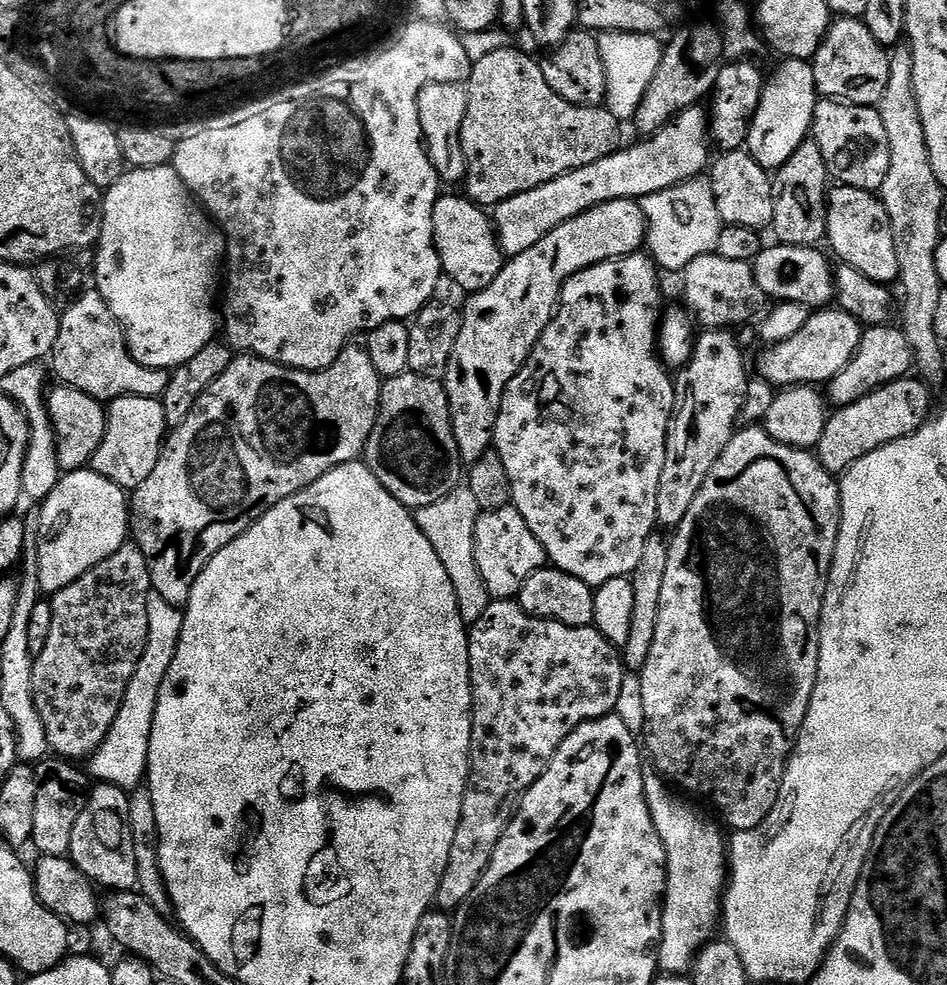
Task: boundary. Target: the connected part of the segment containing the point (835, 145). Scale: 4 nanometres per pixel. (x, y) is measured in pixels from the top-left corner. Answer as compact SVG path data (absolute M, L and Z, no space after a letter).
M821 99L814 110L811 135L821 147L829 177L841 185L879 193L890 170L890 138L879 107L856 105L847 99Z

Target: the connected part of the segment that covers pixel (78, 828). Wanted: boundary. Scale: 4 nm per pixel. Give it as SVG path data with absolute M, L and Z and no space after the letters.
M97 783L88 794L88 801L78 814L78 823L74 826L72 841L68 847L72 863L86 874L86 878L101 889L108 888L112 892L131 892L140 883L138 878L138 862L136 861L136 835L132 832L130 822L130 796L118 785Z

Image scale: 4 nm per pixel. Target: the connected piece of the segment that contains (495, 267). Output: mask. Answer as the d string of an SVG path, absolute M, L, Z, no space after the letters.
M441 195L434 206L434 242L440 255L440 266L445 277L448 276L464 291L464 294L486 290L498 278L504 268L506 257L496 237L493 217L488 216L481 205L469 200L467 195Z

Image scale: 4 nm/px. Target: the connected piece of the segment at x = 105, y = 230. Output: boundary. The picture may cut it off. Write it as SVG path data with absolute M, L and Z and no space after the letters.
M171 166L163 168L132 168L125 171L118 182L109 186L102 196L102 215L100 217L100 238L96 253L96 279L94 281L95 291L102 294L102 298L110 306L114 318L124 329L124 338L128 342L128 348L132 357L139 364L147 368L163 368L171 370L179 364L190 362L198 350L213 343L218 336L218 296L216 300L216 287L222 284L222 265L226 260L226 241L224 233L210 219L207 212L198 203L195 196L188 191L188 187L182 182L176 169Z

